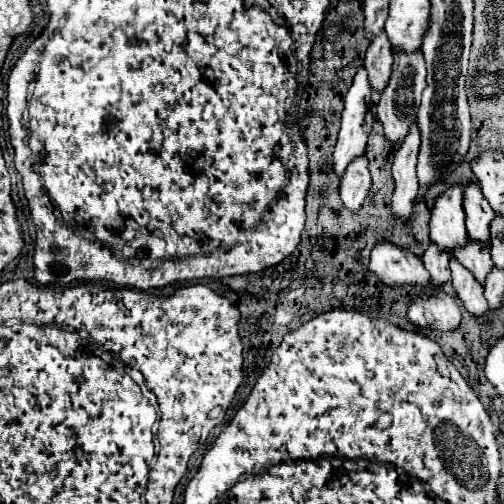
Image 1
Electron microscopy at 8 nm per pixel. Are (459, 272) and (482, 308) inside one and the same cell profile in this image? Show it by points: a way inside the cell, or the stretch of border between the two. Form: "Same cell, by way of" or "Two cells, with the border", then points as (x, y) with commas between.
Same cell, by way of (463, 291)

